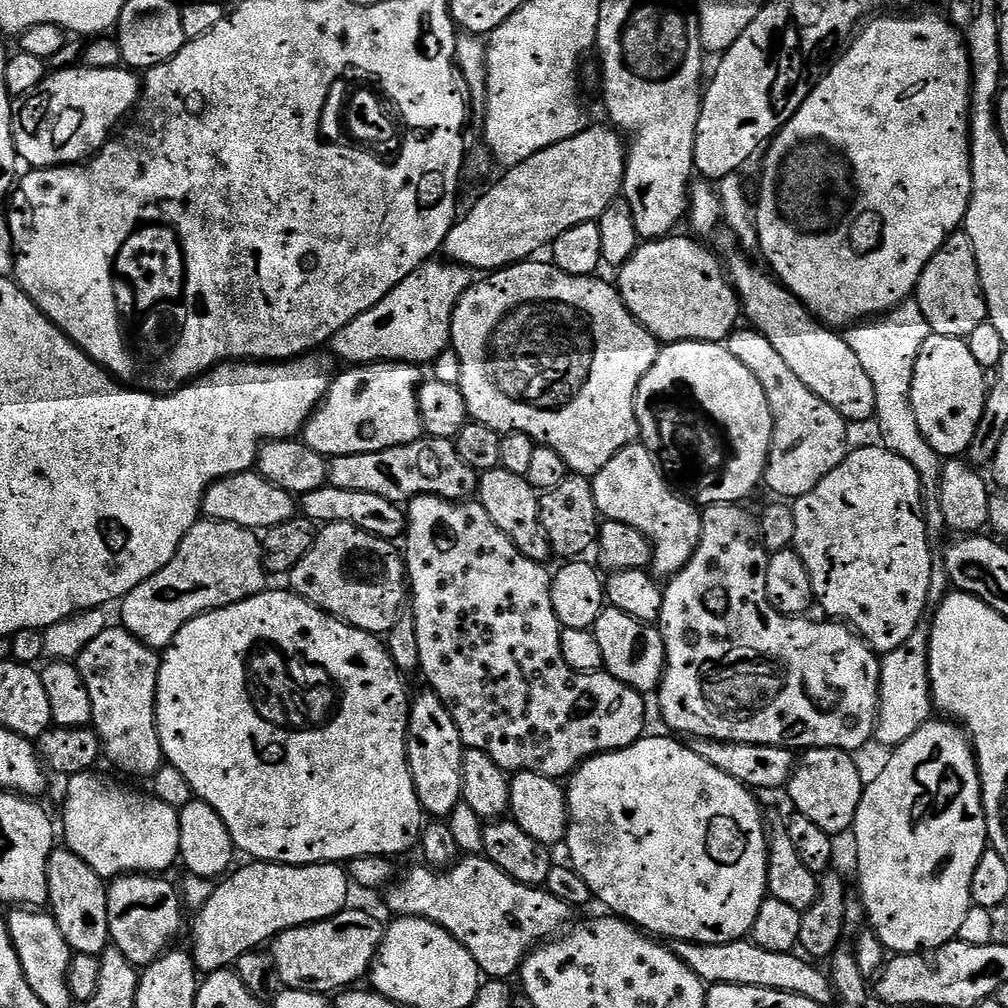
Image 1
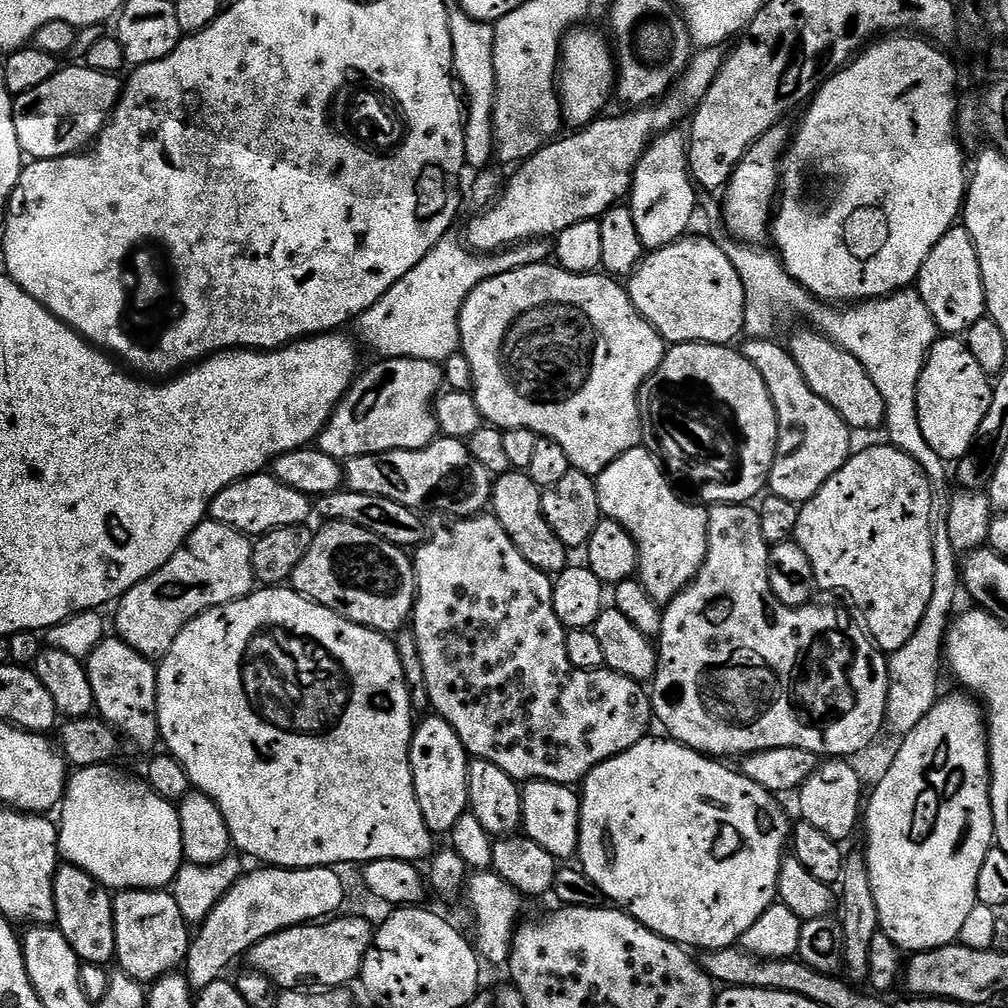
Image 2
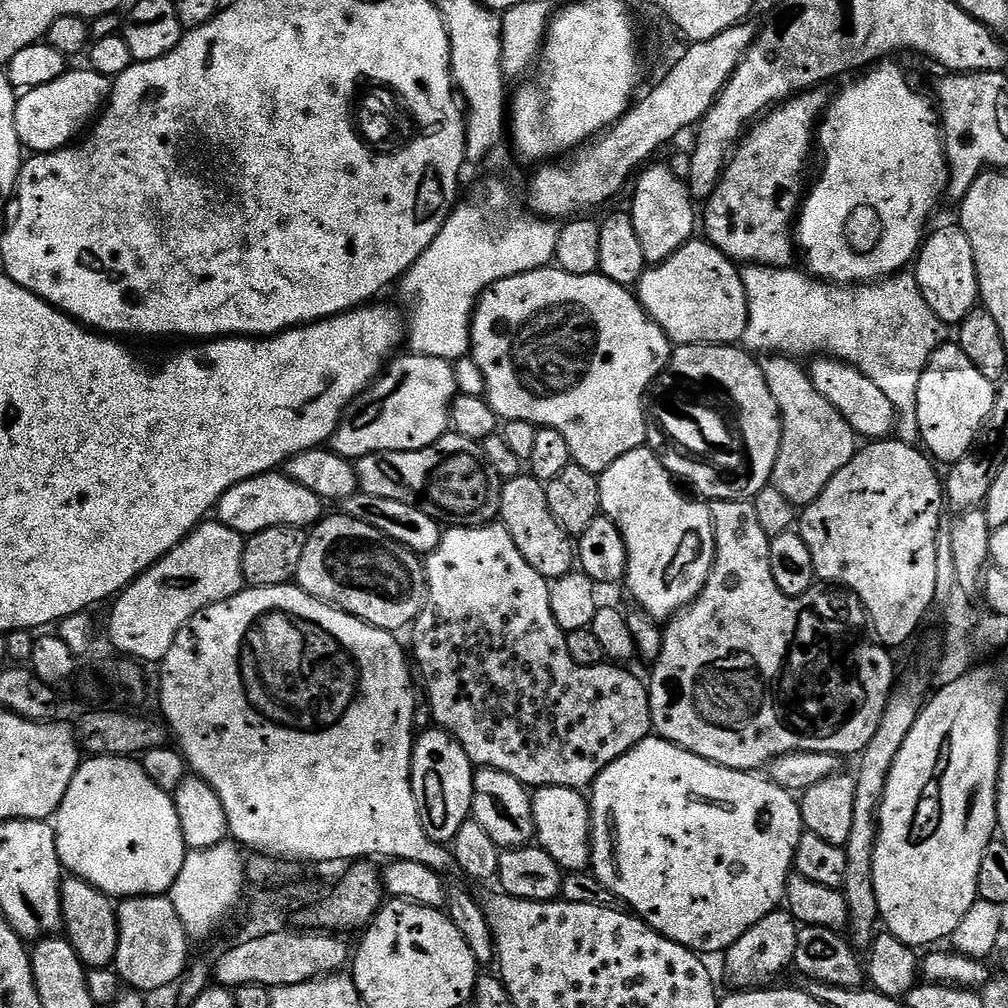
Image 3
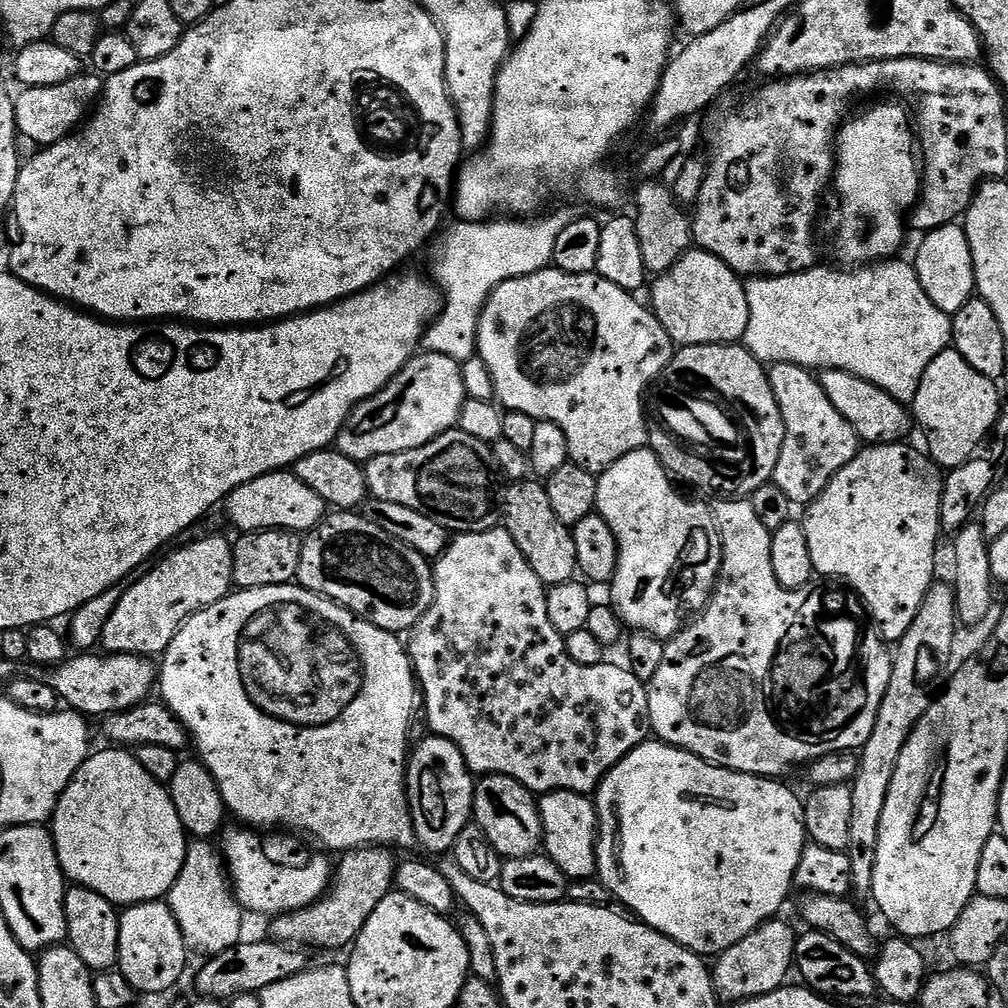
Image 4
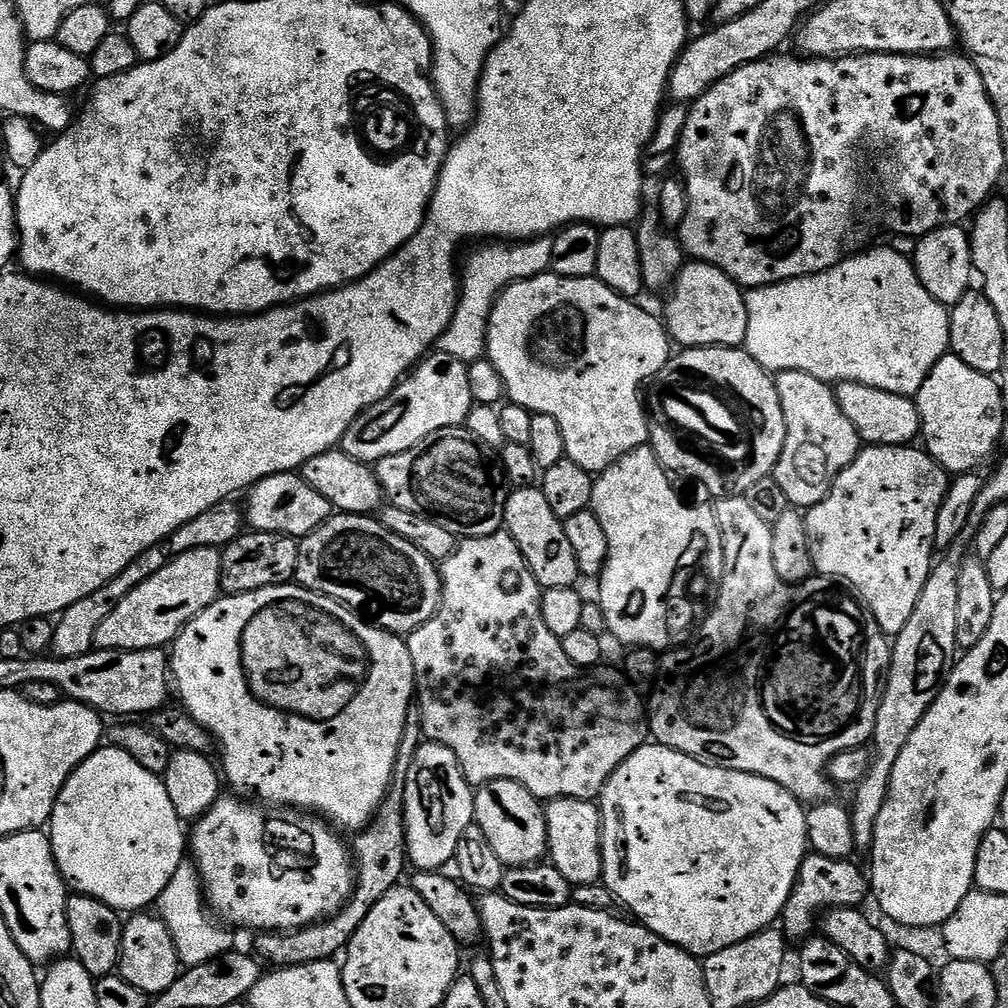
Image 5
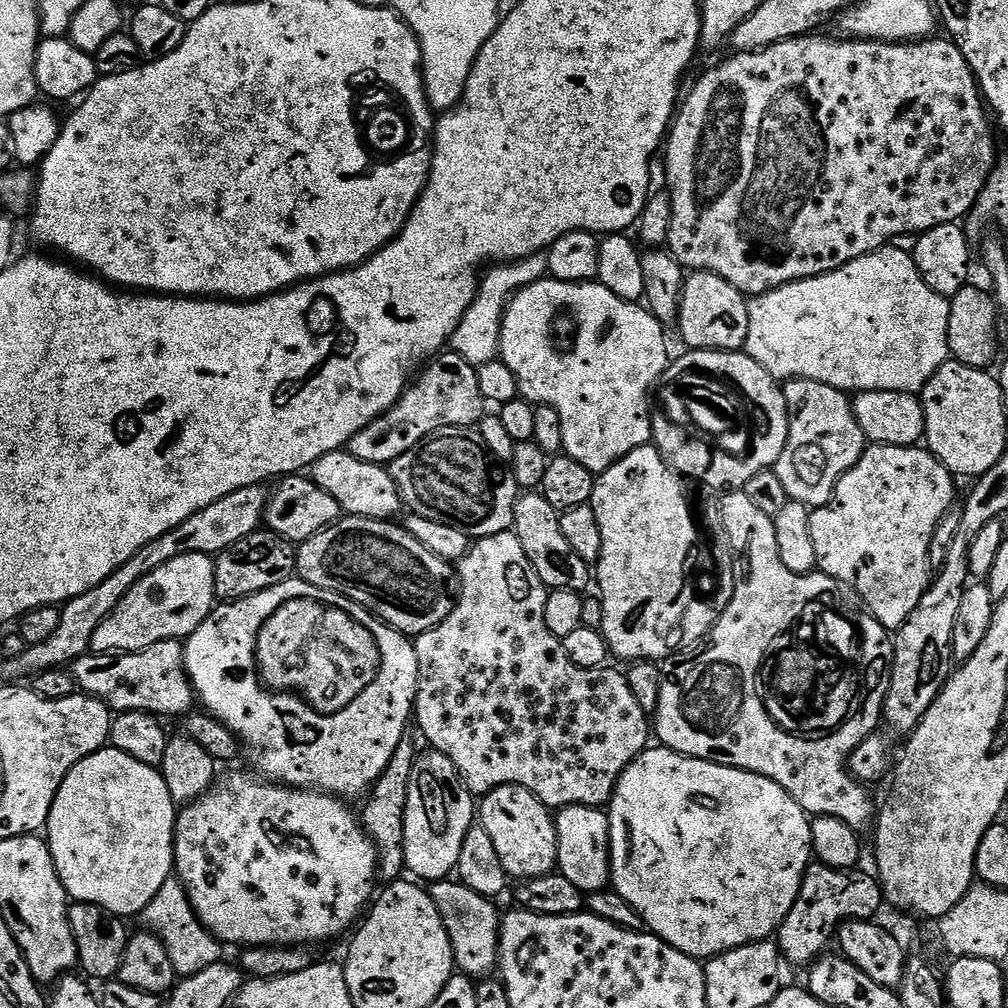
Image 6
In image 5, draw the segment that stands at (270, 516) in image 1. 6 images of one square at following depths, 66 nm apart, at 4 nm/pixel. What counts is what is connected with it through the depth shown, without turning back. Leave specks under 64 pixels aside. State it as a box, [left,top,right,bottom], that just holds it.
[246,472,334,538]

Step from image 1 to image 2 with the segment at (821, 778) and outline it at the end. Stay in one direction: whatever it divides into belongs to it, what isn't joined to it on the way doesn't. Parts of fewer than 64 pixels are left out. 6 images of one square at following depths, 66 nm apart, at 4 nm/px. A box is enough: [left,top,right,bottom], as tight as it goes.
[798,758,862,842]

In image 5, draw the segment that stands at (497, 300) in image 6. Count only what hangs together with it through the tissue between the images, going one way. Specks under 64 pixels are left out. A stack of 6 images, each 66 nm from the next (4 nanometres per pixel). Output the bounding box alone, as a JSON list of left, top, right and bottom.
[439,235,554,365]

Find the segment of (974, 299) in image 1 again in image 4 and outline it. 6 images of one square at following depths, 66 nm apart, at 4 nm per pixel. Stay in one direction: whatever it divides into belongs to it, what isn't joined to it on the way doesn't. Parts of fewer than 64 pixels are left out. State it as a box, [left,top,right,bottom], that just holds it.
[914,223,976,314]

